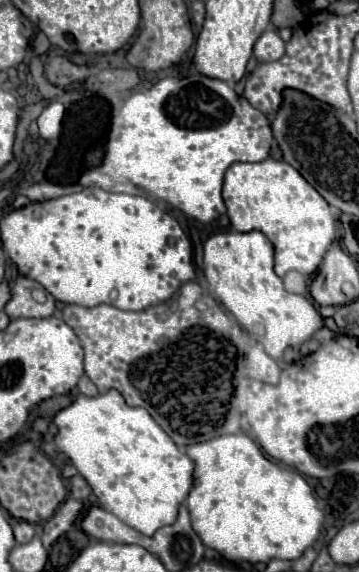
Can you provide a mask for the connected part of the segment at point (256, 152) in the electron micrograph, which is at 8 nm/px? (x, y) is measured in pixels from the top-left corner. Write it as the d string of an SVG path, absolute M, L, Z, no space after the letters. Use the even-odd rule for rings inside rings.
M191 71L185 77L165 77L147 91L133 93L121 111L113 117L109 137L105 143L105 159L117 173L127 177L135 187L147 195L167 201L185 215L211 223L225 213L221 199L221 183L229 165L237 161L263 161L269 157L273 133L265 113L255 109L243 95L237 95L231 85L221 79Z

